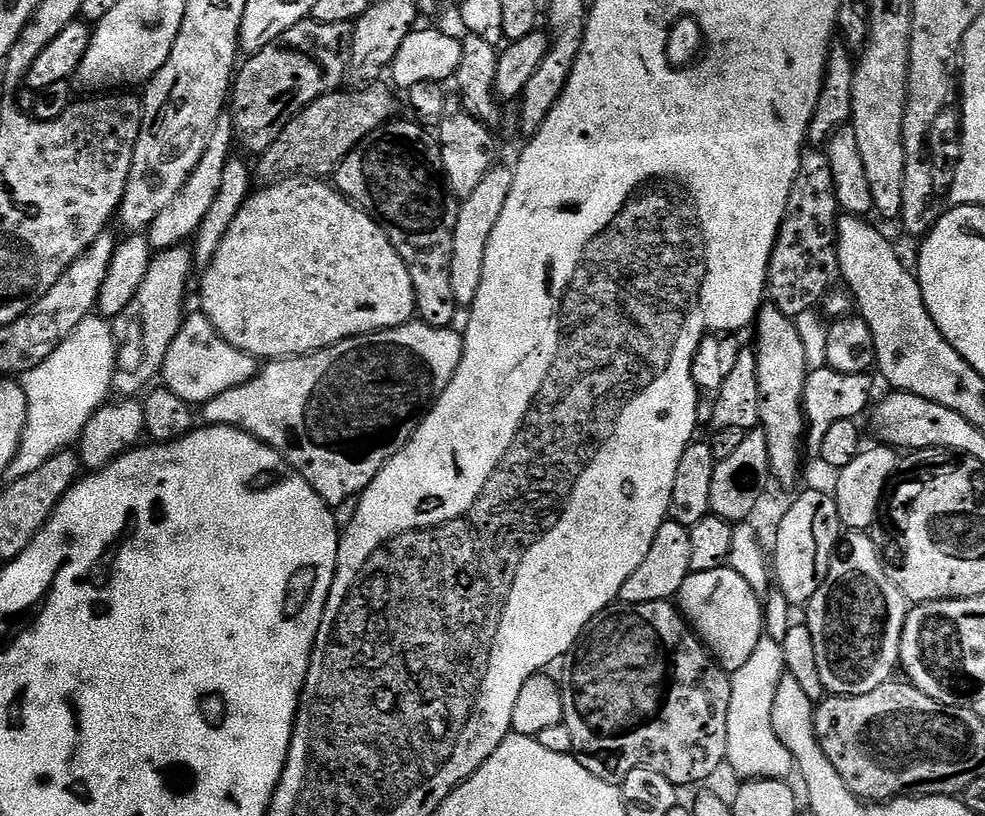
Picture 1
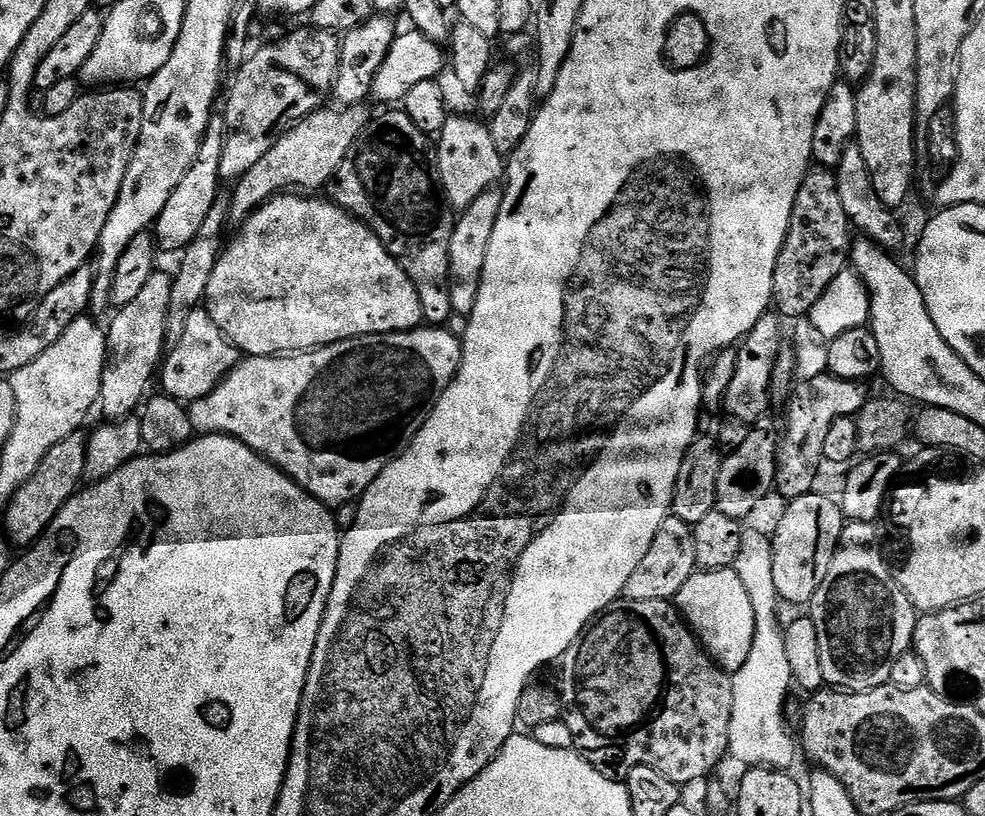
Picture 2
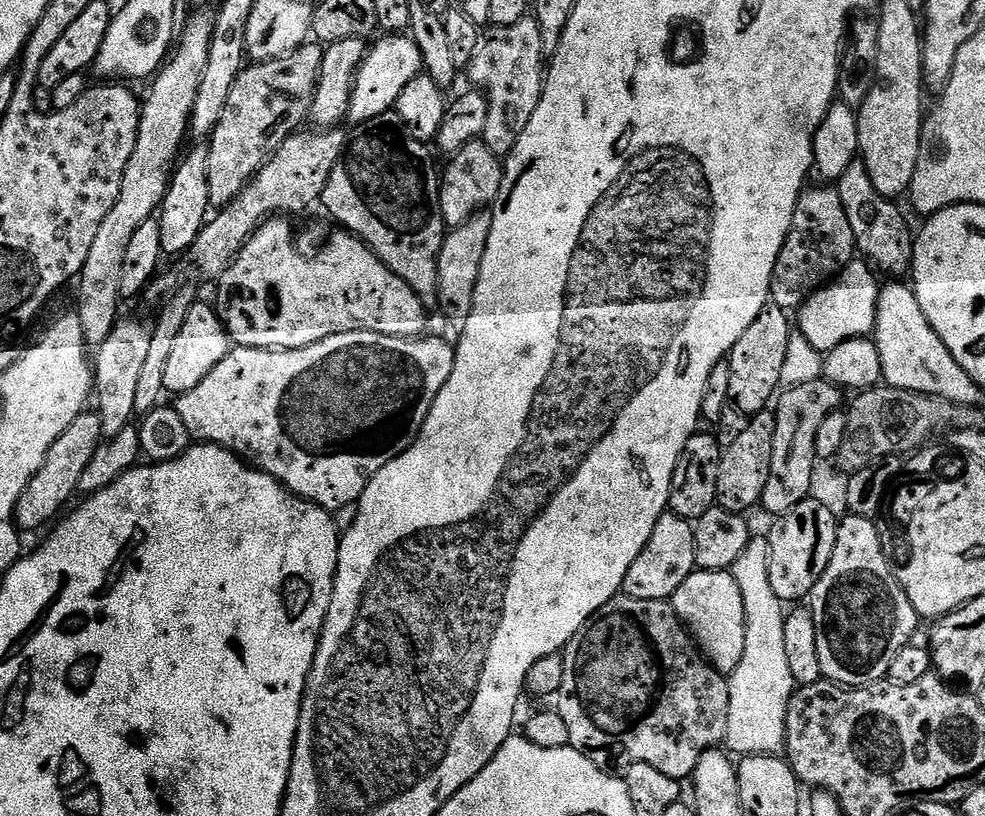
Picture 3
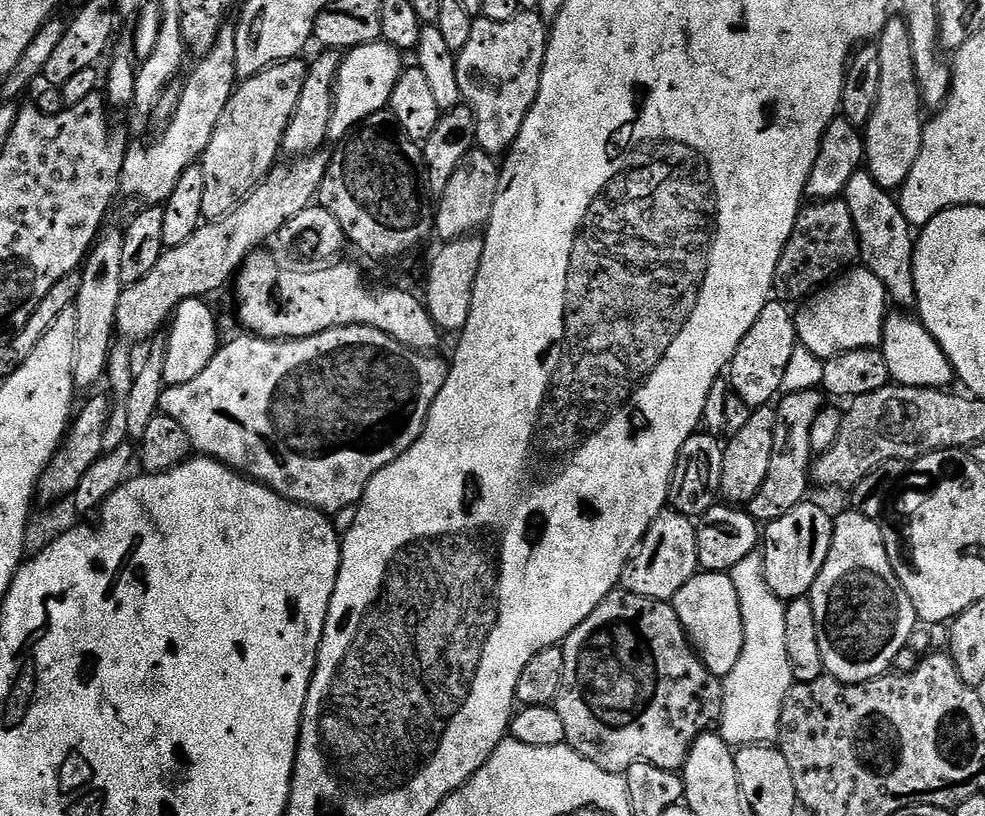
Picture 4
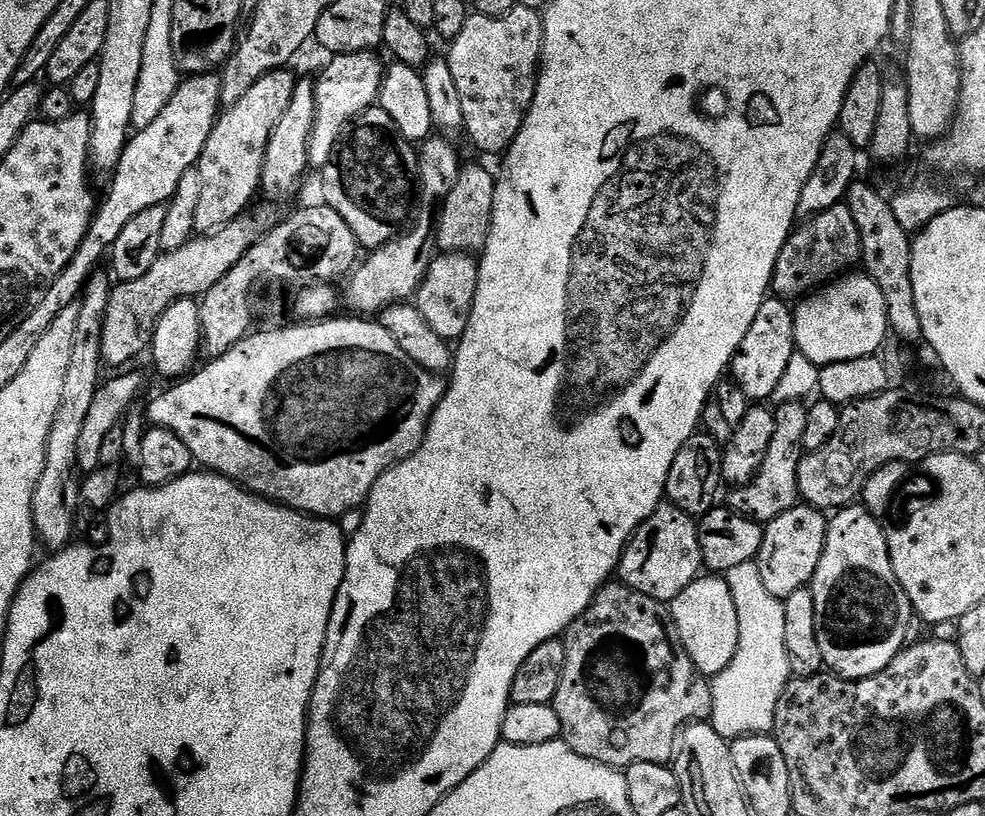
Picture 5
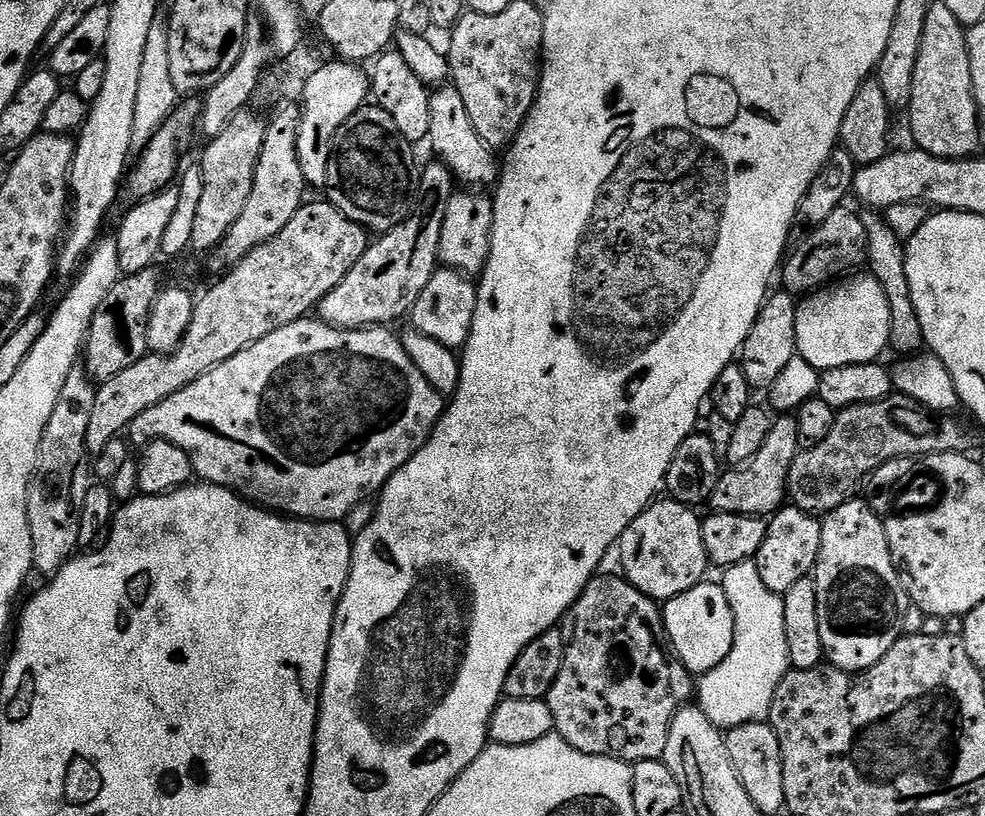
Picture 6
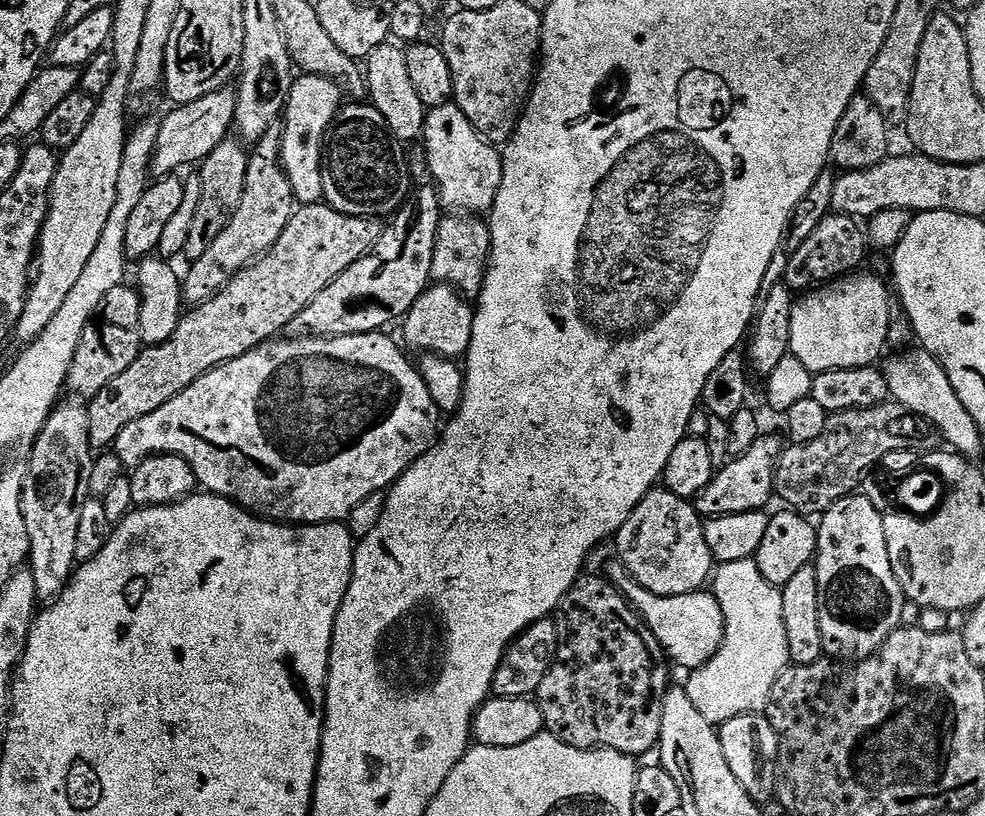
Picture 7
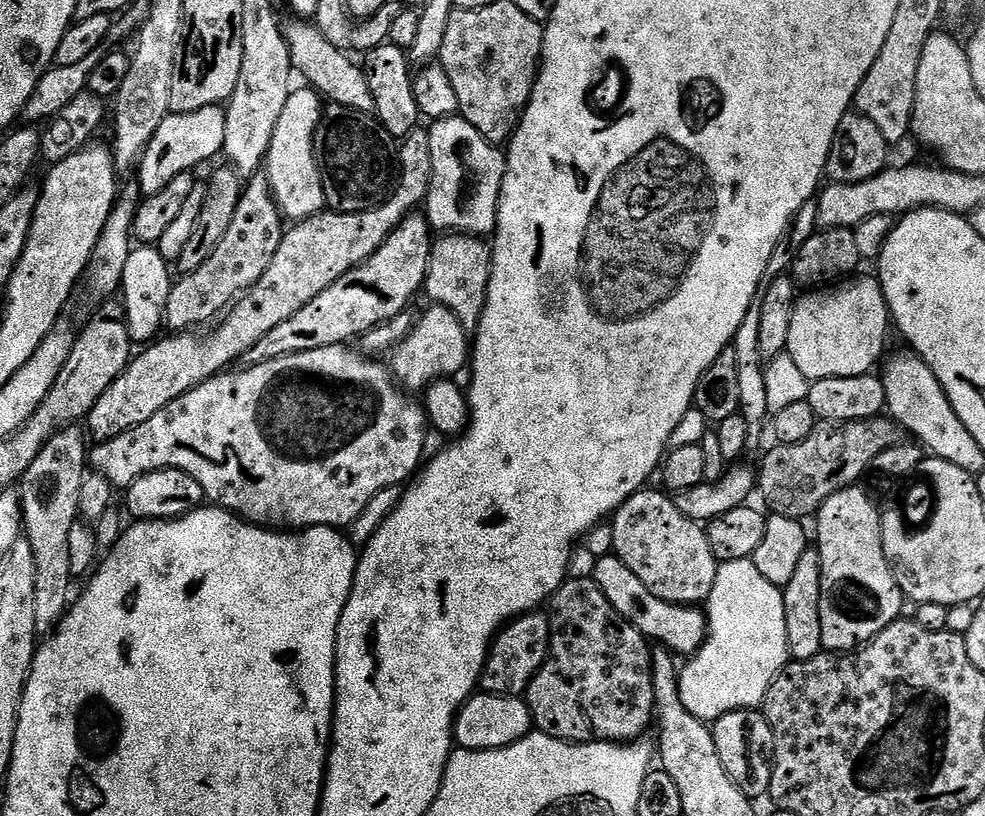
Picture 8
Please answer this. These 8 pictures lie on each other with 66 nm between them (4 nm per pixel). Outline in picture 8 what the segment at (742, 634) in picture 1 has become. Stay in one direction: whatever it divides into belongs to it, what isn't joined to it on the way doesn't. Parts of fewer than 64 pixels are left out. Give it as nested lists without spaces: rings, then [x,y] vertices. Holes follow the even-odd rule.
[[[614,554],[601,556],[597,559],[591,579],[606,594],[606,602],[618,610],[624,620],[630,621],[641,634],[648,637],[649,641],[663,646],[669,652],[680,658],[691,657],[704,645],[704,638],[708,634],[708,617],[699,607],[686,604],[671,604],[652,596],[638,582],[638,574],[629,570]]]

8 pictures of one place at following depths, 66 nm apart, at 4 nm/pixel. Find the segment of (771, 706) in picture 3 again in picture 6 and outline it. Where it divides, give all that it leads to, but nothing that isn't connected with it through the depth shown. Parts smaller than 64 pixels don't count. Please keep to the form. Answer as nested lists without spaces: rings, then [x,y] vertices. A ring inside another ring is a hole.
[[[755,559],[743,560],[723,569],[722,576],[724,593],[730,602],[730,610],[734,610],[734,646],[714,670],[699,677],[698,707],[715,728],[727,730],[767,721],[774,702],[774,690],[778,690],[790,665],[781,593],[772,592],[766,582],[762,582]]]

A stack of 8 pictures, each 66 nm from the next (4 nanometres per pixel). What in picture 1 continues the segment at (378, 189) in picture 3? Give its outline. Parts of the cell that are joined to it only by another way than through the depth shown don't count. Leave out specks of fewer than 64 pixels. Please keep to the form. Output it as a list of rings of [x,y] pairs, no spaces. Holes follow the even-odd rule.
[[[393,119],[371,132],[346,158],[334,173],[334,186],[373,220],[383,224],[386,238],[398,250],[412,275],[416,288],[416,316],[419,323],[435,328],[450,328],[458,307],[450,283],[450,262],[454,254],[454,226],[458,204],[450,195],[440,166],[440,145],[429,129],[411,119]]]

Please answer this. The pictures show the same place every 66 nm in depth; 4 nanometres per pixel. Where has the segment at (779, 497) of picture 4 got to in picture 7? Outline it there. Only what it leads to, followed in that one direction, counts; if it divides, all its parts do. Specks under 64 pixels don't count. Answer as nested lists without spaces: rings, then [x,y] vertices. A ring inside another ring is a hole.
[[[761,435],[746,454],[729,459],[723,468],[712,477],[710,486],[695,497],[694,507],[701,517],[746,514],[767,509],[768,499],[773,499],[776,486],[776,463],[780,461],[782,443],[776,436]]]

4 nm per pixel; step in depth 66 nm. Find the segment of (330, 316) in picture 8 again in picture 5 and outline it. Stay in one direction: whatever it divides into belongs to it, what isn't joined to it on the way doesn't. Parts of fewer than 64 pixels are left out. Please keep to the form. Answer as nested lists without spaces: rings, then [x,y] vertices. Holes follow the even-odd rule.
[[[433,134],[419,145],[418,155],[418,200],[424,203],[424,213],[416,225],[400,233],[395,240],[375,249],[368,261],[361,263],[351,273],[348,284],[348,304],[356,314],[383,314],[387,308],[395,304],[411,301],[420,284],[426,278],[428,268],[437,255],[434,225],[438,219],[440,207],[450,198],[450,190],[458,183],[458,174],[462,167],[460,152],[451,144],[449,137],[444,134]]]

